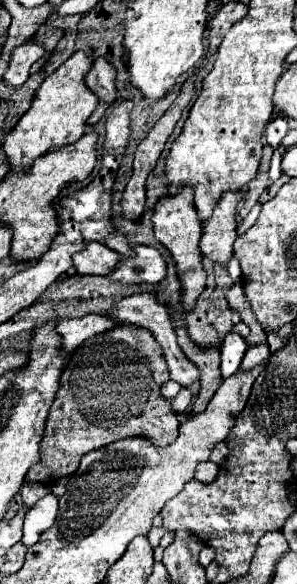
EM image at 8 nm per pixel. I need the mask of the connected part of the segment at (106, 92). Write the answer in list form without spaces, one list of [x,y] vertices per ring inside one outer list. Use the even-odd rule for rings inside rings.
[[[97,58],[85,76],[85,84],[99,98],[99,106],[87,118],[87,124],[95,124],[103,118],[107,106],[115,100],[115,68],[105,58]]]

